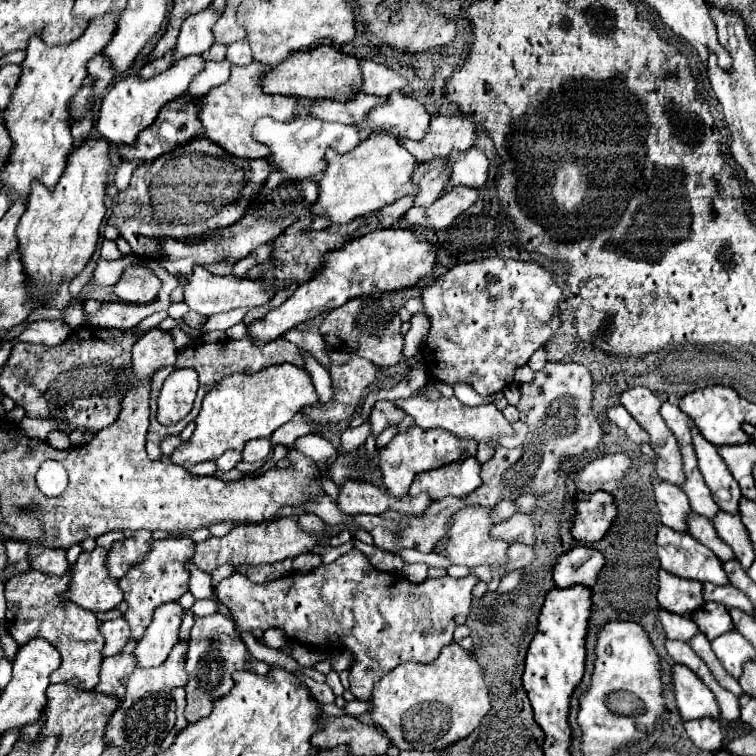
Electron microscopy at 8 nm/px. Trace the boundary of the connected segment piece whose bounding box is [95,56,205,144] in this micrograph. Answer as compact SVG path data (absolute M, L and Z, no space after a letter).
M189 56L179 60L175 66L171 66L167 72L155 76L155 80L143 80L139 76L125 76L119 82L115 82L107 96L103 96L103 106L101 106L101 118L97 120L95 128L111 142L135 142L137 134L151 126L159 114L159 110L179 98L189 82L193 80L195 74L199 74L205 68L205 62L201 56Z

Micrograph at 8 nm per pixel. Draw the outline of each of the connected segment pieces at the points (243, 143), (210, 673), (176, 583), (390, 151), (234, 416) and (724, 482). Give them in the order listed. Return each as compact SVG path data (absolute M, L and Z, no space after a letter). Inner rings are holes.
M251 62L247 66L231 66L231 76L225 84L211 88L205 96L203 96L203 106L199 110L199 120L203 124L203 136L211 142L215 142L217 146L221 146L225 152L229 152L235 158L267 158L267 148L263 148L263 144L255 144L255 140L251 140L251 124L255 124L257 118L263 116L271 116L275 120L287 122L291 118L295 118L295 108L297 108L297 100L291 96L267 96L263 92L259 92L259 72L263 72L263 68L267 68L265 64L259 62Z
M217 612L213 616L205 616L205 618L195 616L185 670L189 674L189 682L185 686L185 690L187 690L185 718L187 718L187 722L197 722L197 720L209 716L213 710L213 702L217 698L225 696L235 686L233 672L247 670L247 672L265 676L265 674L269 674L271 666L267 662L253 658L251 652L247 650L247 646L241 642L239 634L235 632L235 624L227 616Z
M153 542L151 550L143 556L141 564L129 568L129 572L119 580L123 598L129 604L123 614L131 628L131 640L139 640L151 622L157 606L167 602L177 602L185 592L189 592L189 570L185 562L191 558L193 542Z
M369 136L347 154L327 150L325 160L327 168L323 172L323 180L319 180L319 196L311 206L313 222L307 226L307 230L323 230L333 224L347 224L411 194L411 172L417 168L417 164L395 136Z
M289 362L267 366L255 374L229 374L219 384L215 384L211 392L205 394L201 412L195 418L195 432L189 442L183 442L173 450L171 462L187 468L187 464L217 460L229 448L241 452L245 442L255 438L269 438L303 406L317 404L317 400L319 398L309 372Z
M691 426L691 438L693 438L693 448L697 454L697 462L699 462L699 470L709 486L709 490L715 496L715 502L719 508L723 508L725 512L737 512L737 504L741 498L739 486L735 484L735 480L731 480L731 472L727 472L727 466L723 464L723 458L717 454L717 448L711 446L707 440L703 440L701 432ZM719 490L727 490L729 498L717 498Z

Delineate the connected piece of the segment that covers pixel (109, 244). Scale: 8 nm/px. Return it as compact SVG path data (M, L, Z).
M103 240L103 244L101 244L101 258L105 258L105 260L119 260L119 258L123 258L123 254L117 250L113 240Z

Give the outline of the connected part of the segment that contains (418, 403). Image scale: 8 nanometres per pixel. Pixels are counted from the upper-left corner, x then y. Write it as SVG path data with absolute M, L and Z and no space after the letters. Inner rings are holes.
M417 394L417 396L411 396L411 398L399 398L393 404L397 408L405 410L405 414L409 414L415 420L415 424L419 424L421 428L447 428L449 432L453 432L459 438L471 438L475 442L489 440L491 444L497 446L499 436L513 434L511 424L505 420L505 416L493 404L467 406L467 404L459 402L455 396L451 396L451 398L441 396L437 400L431 400L425 394Z

